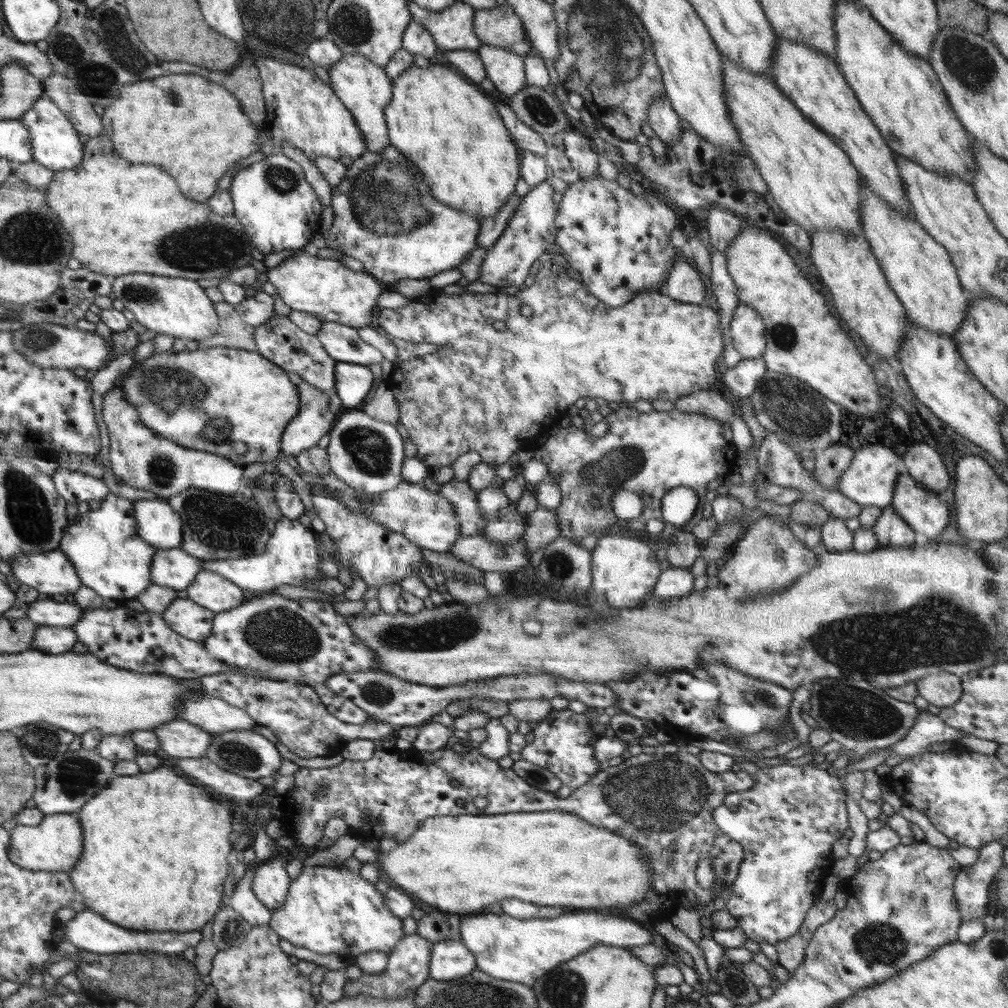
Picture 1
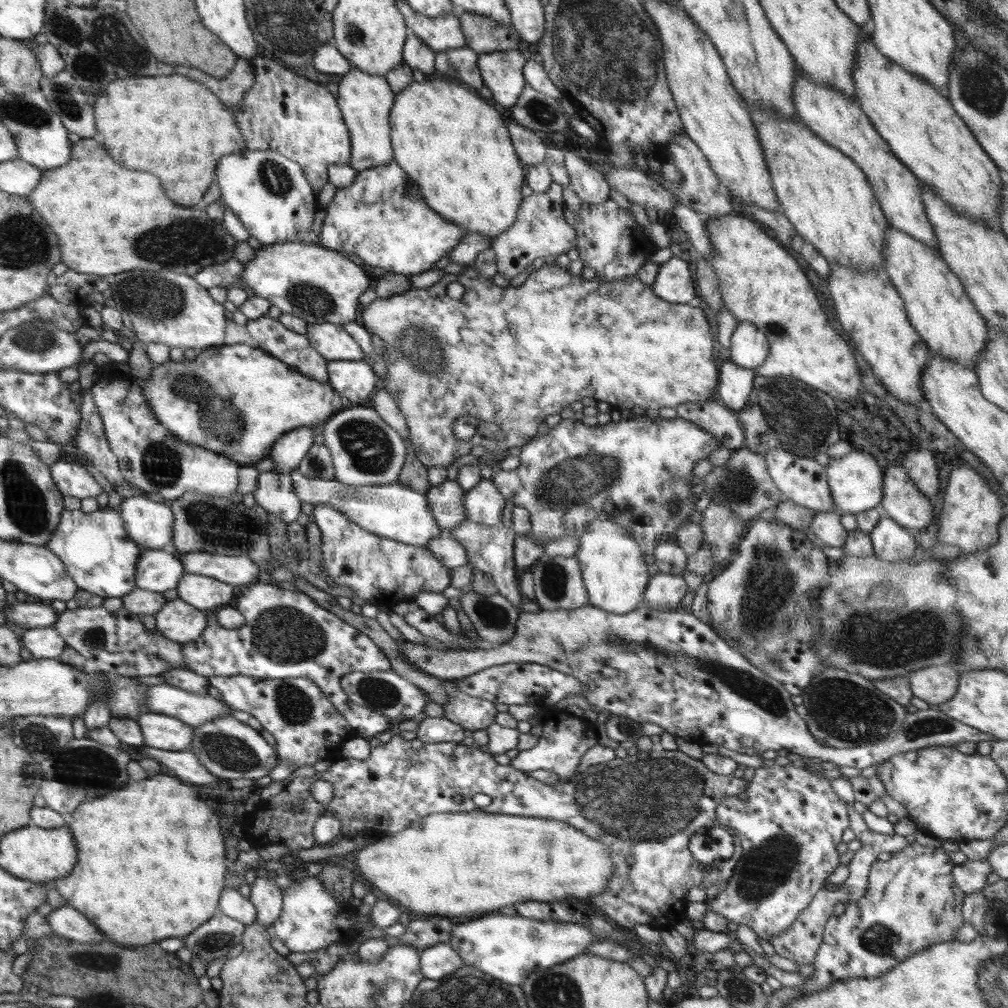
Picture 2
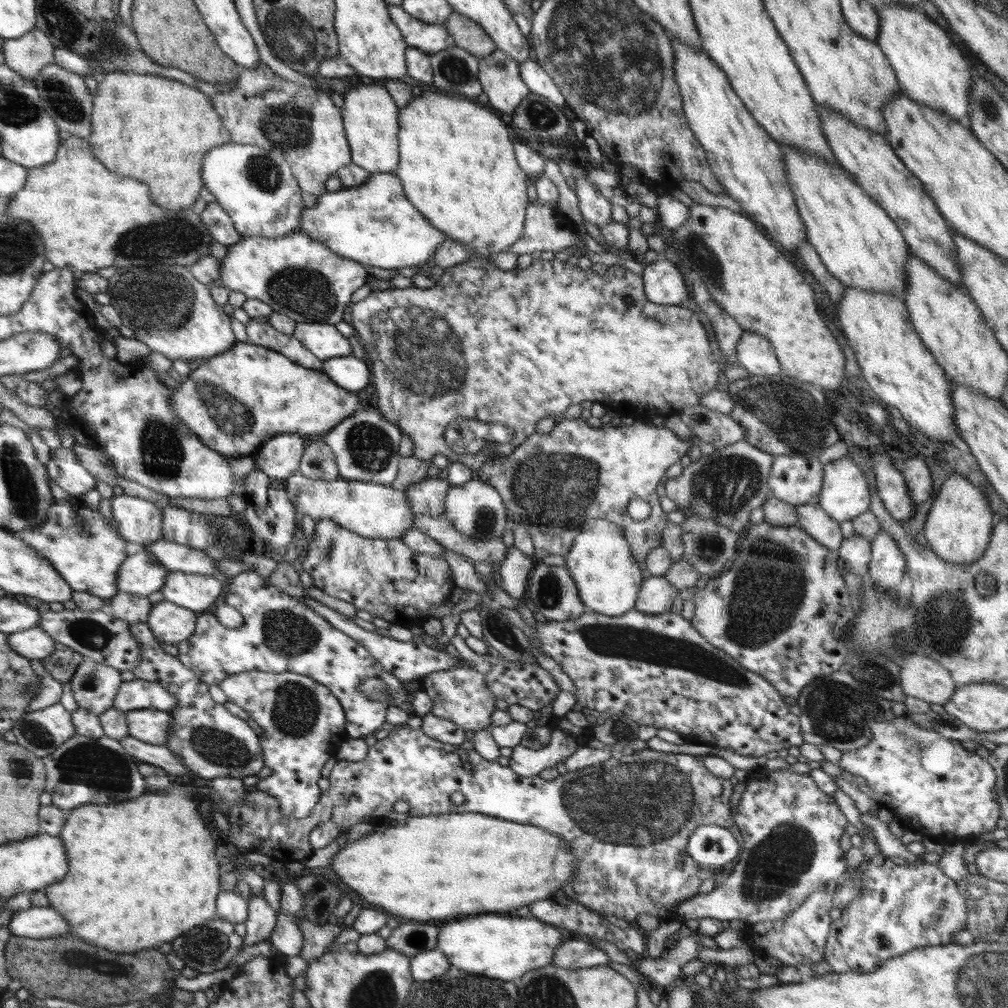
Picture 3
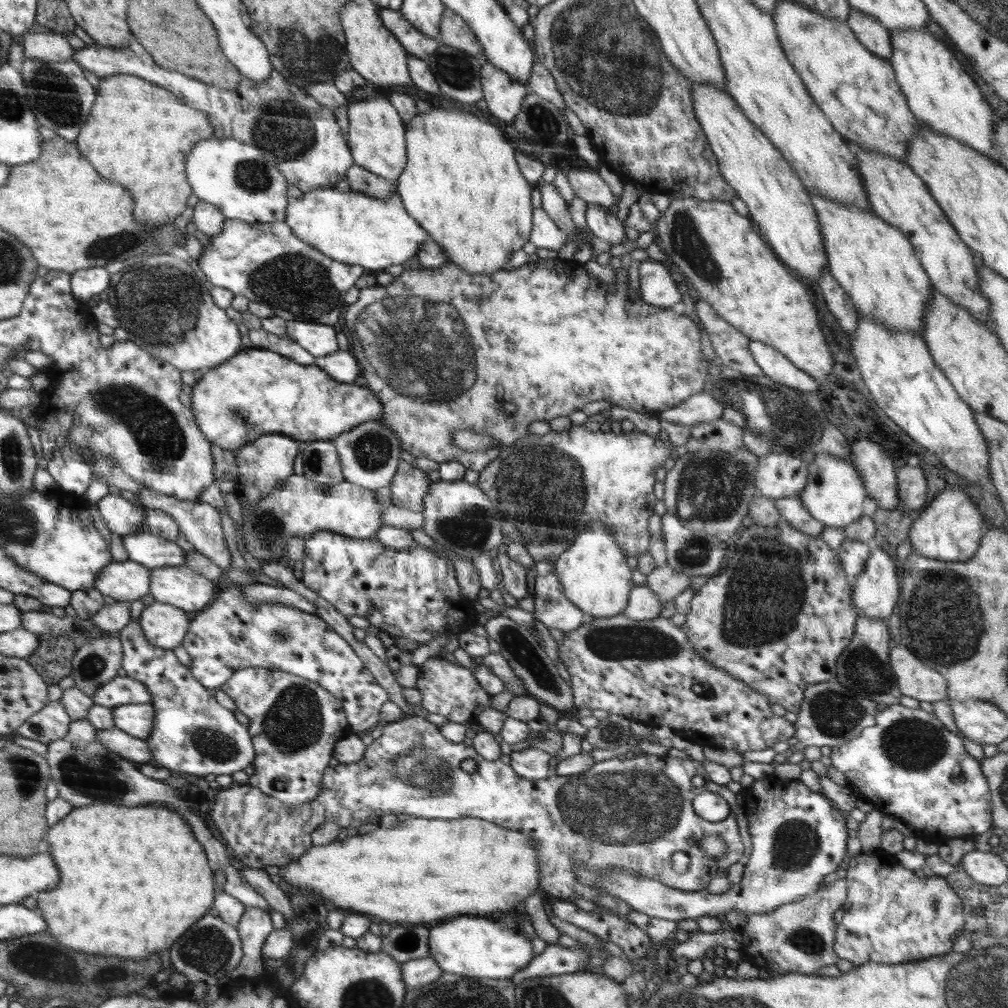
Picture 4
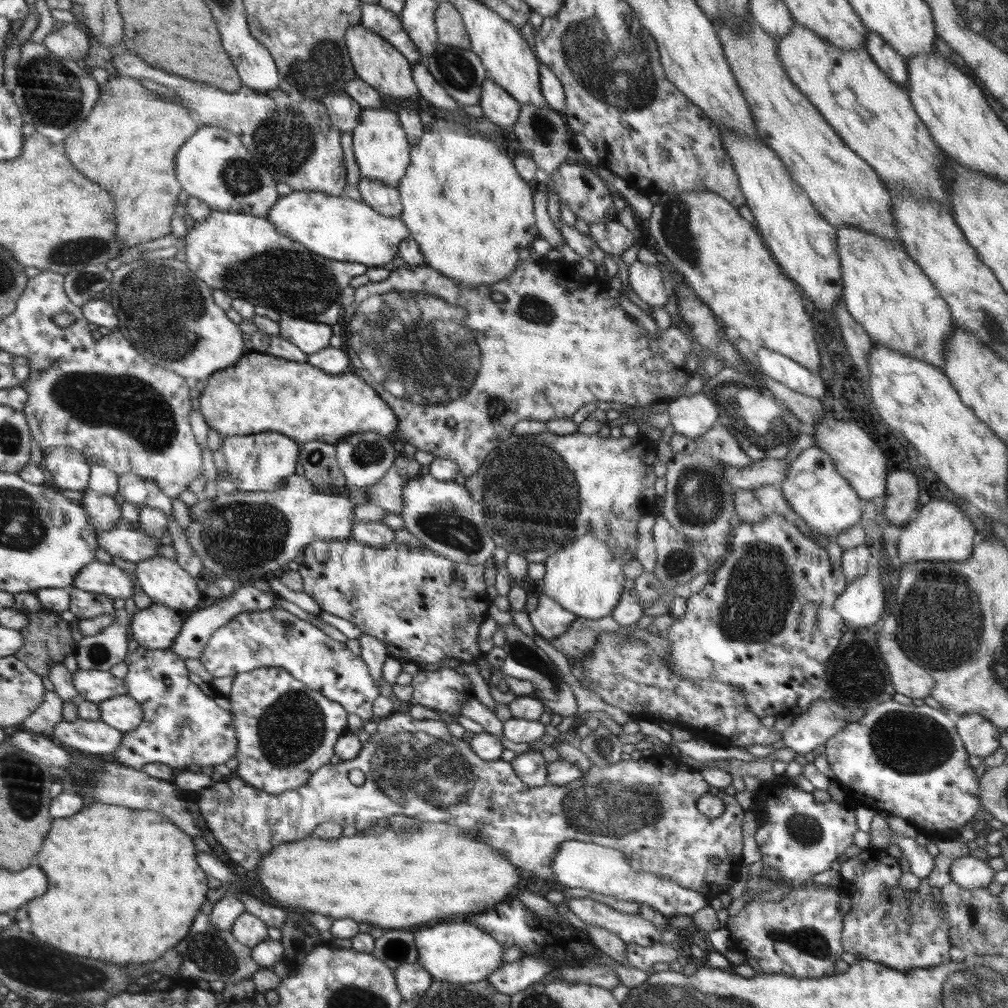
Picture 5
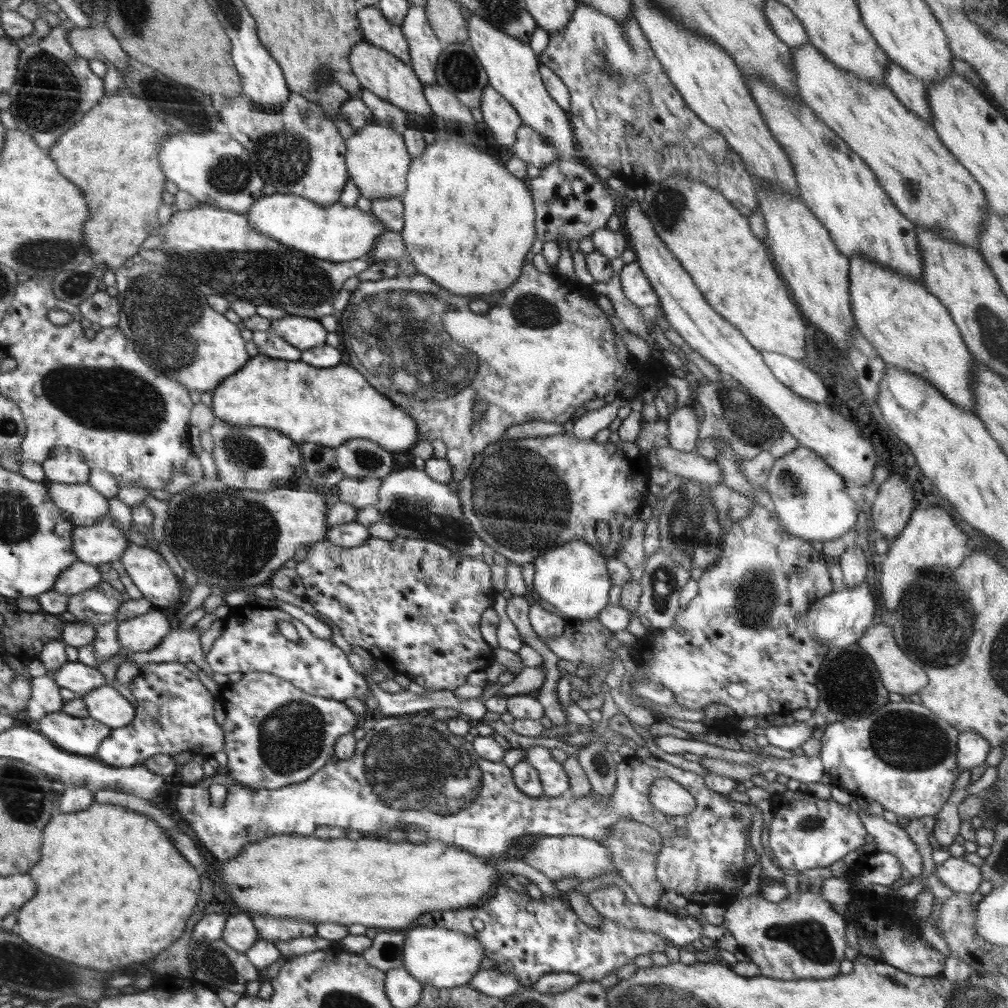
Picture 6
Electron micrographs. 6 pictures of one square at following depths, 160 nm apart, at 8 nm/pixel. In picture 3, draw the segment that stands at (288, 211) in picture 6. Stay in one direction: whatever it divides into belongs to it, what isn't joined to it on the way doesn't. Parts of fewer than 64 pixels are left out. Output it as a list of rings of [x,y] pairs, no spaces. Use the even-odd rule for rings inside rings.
[[[396,172],[371,173],[369,179],[360,186],[342,188],[336,192],[326,191],[317,197],[317,204],[305,208],[302,212],[301,231],[327,245],[331,252],[338,256],[356,260],[366,266],[388,269],[401,267],[410,269],[414,266],[422,266],[447,239],[447,236],[432,225],[410,200],[404,200],[404,195],[403,181],[399,179]]]

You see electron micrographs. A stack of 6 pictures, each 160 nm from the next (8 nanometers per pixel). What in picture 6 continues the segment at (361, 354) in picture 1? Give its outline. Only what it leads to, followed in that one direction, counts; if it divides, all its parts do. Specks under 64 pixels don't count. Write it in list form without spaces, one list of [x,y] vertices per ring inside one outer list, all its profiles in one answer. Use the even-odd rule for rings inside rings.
[[[286,315],[271,320],[271,330],[300,351],[326,345],[328,332],[319,320],[305,316]]]

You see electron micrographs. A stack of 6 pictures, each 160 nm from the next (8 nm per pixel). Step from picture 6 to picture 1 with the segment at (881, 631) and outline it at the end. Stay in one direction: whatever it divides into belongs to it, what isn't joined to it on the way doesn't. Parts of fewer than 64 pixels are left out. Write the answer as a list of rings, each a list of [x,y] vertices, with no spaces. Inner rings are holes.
[[[940,671],[923,676],[915,684],[919,695],[938,707],[951,707],[963,693],[961,677],[949,672]]]

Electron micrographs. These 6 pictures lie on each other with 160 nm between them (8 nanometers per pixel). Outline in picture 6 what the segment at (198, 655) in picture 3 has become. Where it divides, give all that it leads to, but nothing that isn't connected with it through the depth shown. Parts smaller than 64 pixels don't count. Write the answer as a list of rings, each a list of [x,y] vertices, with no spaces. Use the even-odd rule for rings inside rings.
[[[248,605],[233,611],[224,621],[221,635],[214,641],[205,656],[214,672],[270,672],[284,680],[289,680],[312,696],[345,700],[364,698],[368,694],[368,684],[362,674],[356,674],[346,658],[346,654],[324,638],[314,636],[300,620],[290,618],[286,612],[276,608],[258,608]],[[278,621],[294,623],[299,641],[292,642],[285,634],[280,634]]]

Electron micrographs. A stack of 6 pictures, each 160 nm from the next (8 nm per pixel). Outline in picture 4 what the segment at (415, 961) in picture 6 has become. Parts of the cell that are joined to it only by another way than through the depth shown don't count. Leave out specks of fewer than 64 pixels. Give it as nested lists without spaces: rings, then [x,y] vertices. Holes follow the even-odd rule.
[[[462,916],[452,922],[429,928],[429,958],[434,959],[443,972],[477,978],[511,978],[536,958],[529,937],[530,928],[506,928],[487,916]]]

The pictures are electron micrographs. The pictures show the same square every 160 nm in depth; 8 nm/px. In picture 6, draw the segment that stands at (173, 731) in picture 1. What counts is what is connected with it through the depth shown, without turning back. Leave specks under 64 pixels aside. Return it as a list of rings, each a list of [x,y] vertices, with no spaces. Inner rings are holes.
[[[102,685],[80,696],[89,716],[117,729],[131,723],[137,717],[134,706],[113,685]]]

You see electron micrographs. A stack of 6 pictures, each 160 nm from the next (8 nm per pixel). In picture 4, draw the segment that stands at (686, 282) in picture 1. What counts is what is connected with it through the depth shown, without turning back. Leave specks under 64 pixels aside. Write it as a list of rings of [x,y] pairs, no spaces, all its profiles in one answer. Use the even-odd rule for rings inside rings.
[[[648,258],[640,262],[638,272],[639,292],[644,302],[666,308],[682,300],[676,283],[660,261]]]

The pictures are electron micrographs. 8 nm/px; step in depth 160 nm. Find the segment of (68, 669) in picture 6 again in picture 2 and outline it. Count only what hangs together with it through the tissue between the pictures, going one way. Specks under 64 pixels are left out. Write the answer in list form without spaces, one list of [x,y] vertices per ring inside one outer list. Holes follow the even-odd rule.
[[[166,683],[147,686],[143,708],[148,713],[178,717],[192,727],[217,716],[230,715],[230,707],[224,701],[218,701],[208,693],[198,695]]]

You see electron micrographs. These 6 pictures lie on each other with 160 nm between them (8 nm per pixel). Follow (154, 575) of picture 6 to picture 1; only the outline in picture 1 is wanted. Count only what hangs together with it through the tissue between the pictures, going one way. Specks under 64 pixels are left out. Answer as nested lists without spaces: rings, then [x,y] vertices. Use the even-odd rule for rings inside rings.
[[[211,570],[199,572],[185,589],[190,600],[215,614],[237,608],[245,601],[245,590]]]

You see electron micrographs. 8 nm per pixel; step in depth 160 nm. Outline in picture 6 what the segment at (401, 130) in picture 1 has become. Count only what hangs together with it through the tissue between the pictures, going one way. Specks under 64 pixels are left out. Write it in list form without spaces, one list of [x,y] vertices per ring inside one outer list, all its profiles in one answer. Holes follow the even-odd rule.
[[[436,138],[435,142],[427,145],[424,152],[418,158],[414,158],[414,161],[411,163],[410,171],[407,175],[407,190],[400,196],[400,199],[403,202],[403,229],[400,233],[404,244],[406,244],[405,252],[407,258],[411,259],[412,264],[415,266],[415,273],[431,277],[432,280],[436,281],[436,284],[458,295],[484,295],[500,292],[510,288],[516,282],[516,279],[522,272],[522,267],[525,265],[526,254],[528,254],[530,247],[536,240],[535,208],[532,202],[531,191],[524,183],[524,180],[512,176],[506,170],[505,165],[498,161],[498,158],[480,151],[472,144],[465,143],[462,138],[448,138],[448,140]]]

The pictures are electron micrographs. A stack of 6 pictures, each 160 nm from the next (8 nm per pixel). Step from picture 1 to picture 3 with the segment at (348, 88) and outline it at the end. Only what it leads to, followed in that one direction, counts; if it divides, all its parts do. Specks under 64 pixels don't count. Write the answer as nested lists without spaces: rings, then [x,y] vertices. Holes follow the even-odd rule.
[[[358,85],[344,95],[341,107],[343,128],[351,147],[351,162],[368,172],[390,172],[398,170],[399,152],[399,105],[382,85]]]

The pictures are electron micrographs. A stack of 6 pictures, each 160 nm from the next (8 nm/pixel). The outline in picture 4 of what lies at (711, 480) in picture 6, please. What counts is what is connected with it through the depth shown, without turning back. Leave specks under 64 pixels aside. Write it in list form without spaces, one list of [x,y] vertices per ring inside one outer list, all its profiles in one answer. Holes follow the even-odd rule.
[[[770,453],[759,458],[753,486],[763,497],[798,496],[808,480],[808,464],[790,453]]]

